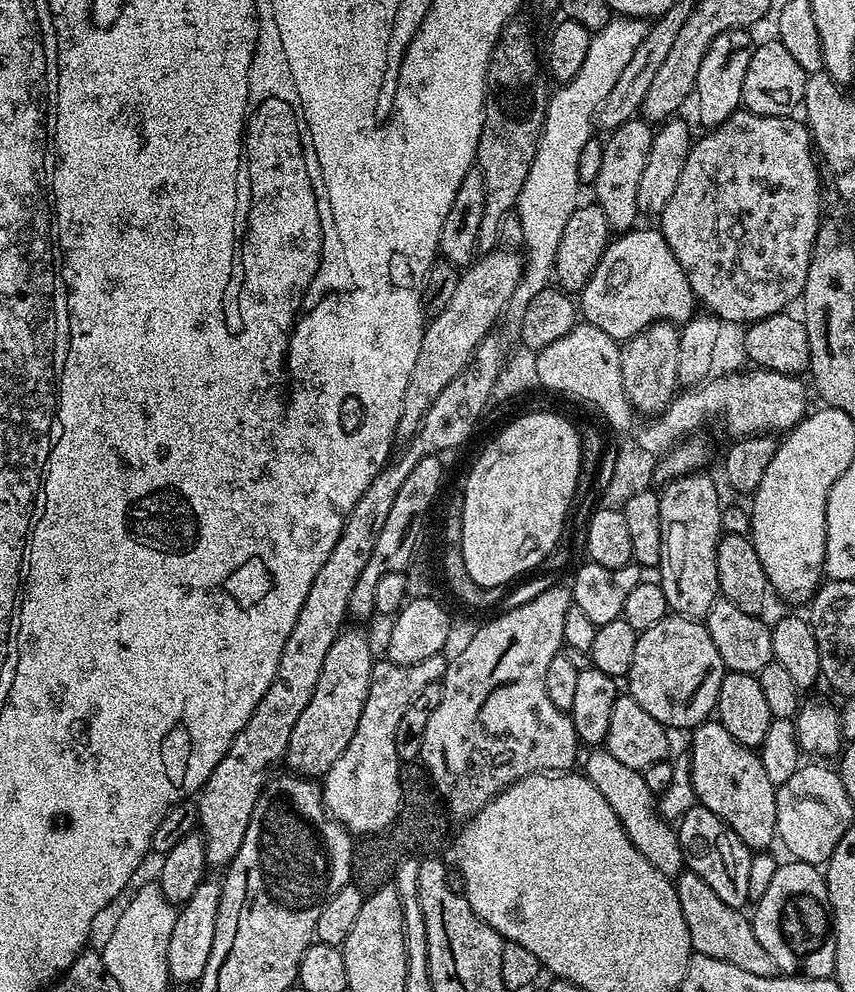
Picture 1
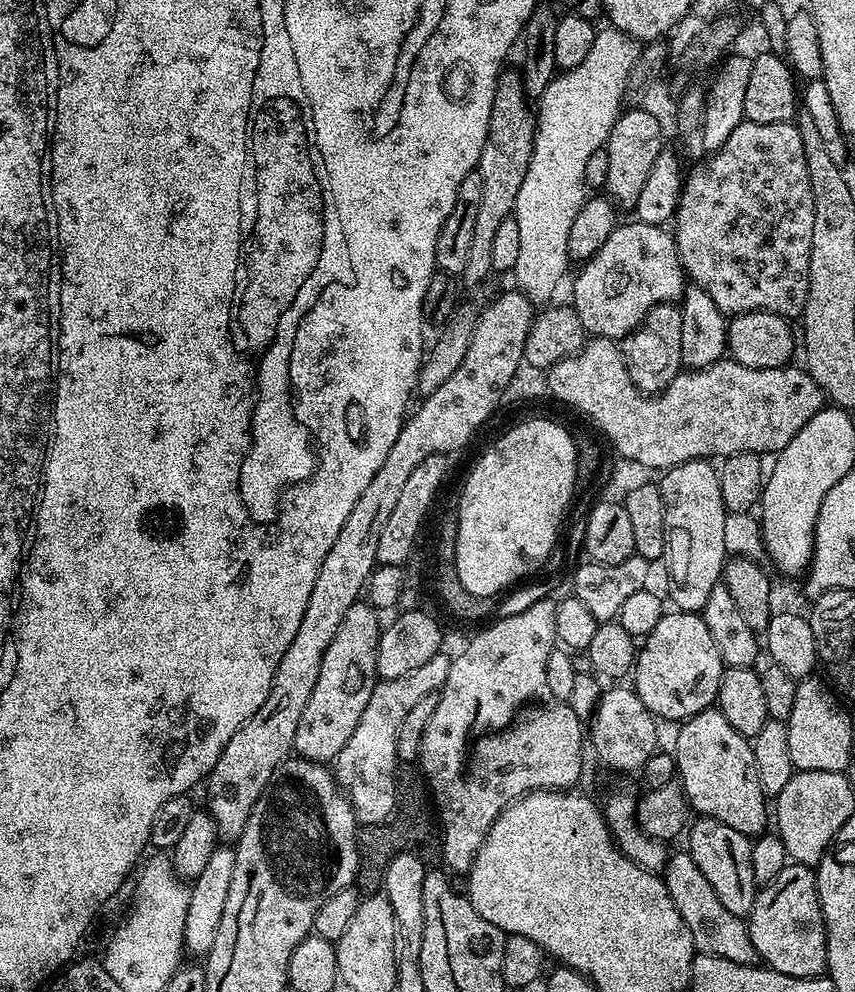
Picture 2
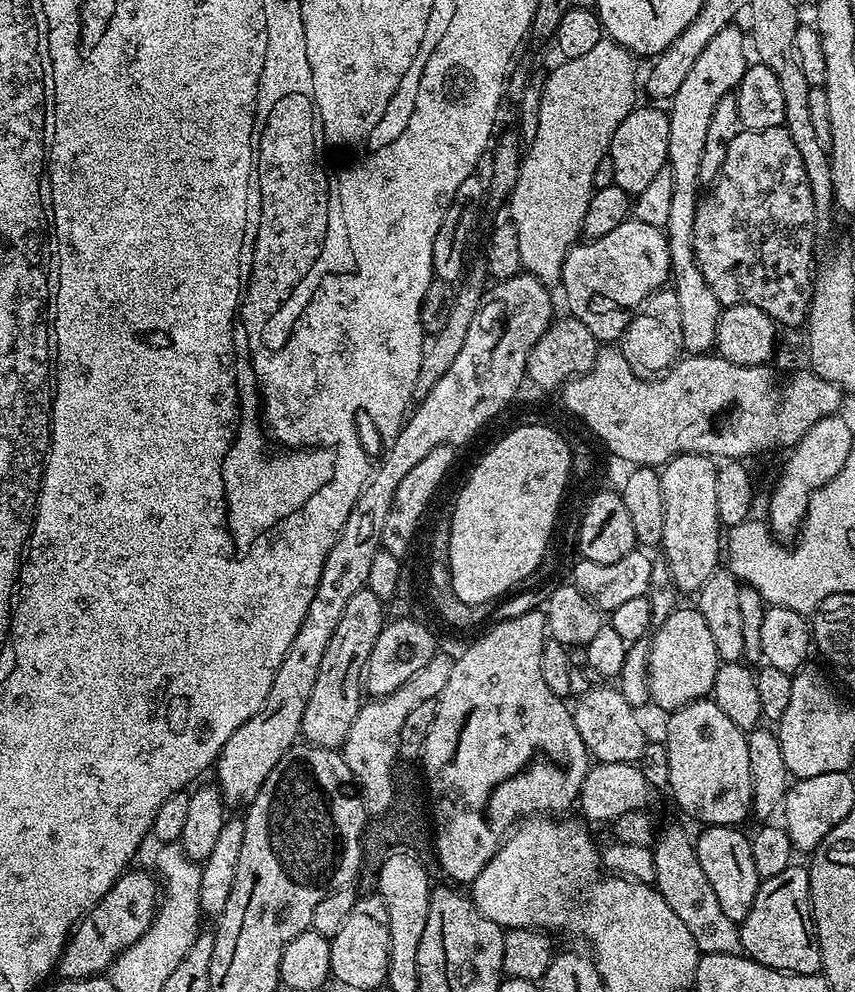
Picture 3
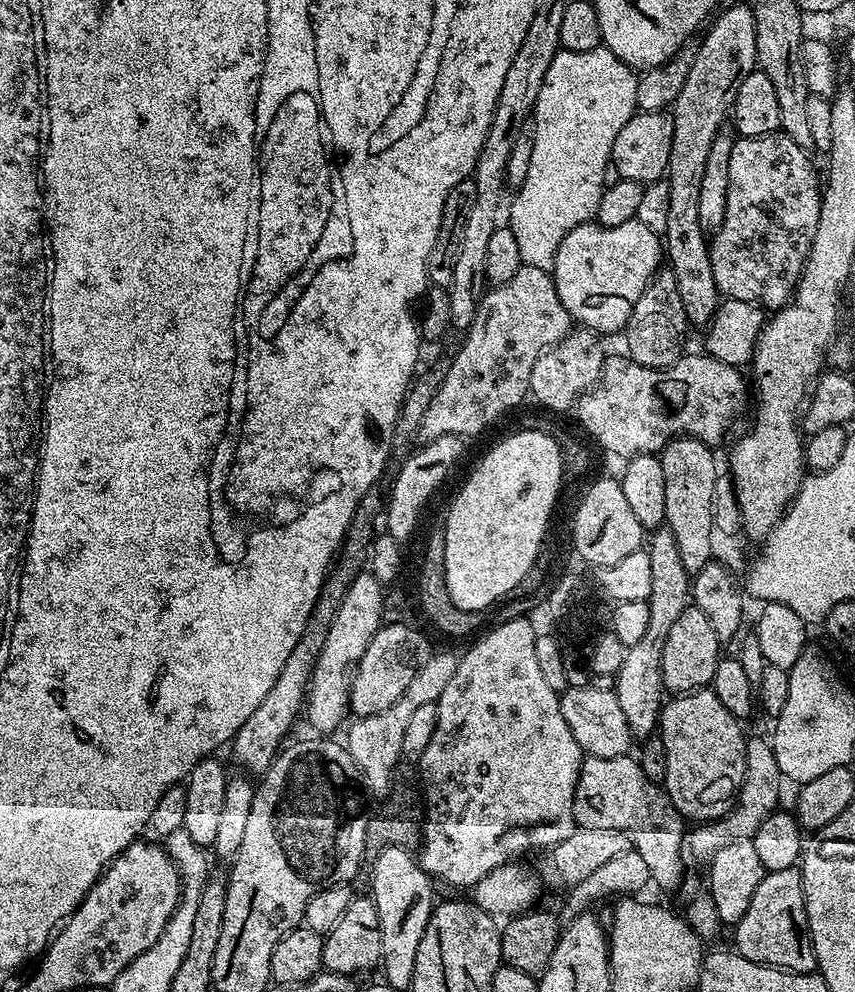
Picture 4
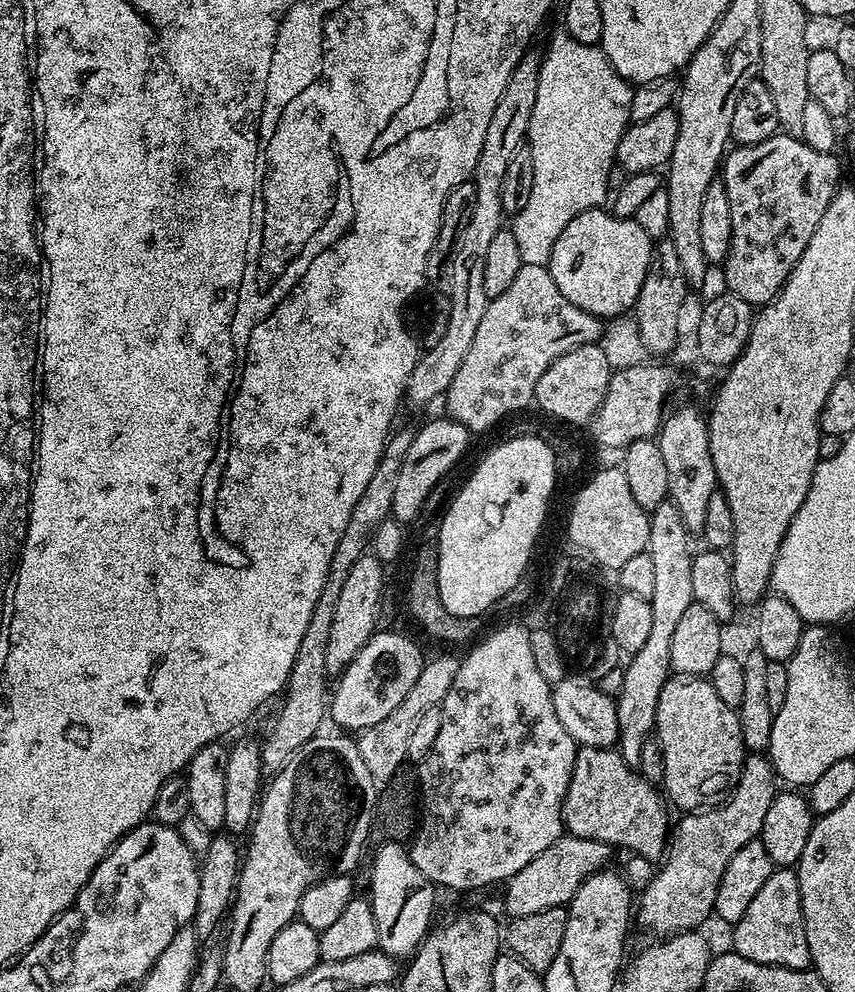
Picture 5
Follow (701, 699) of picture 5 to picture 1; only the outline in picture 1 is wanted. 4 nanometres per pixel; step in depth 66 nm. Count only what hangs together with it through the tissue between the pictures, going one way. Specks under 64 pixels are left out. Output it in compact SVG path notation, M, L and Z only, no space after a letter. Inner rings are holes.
M709 718L691 729L692 782L699 807L710 810L742 838L749 850L768 850L777 839L776 789L777 785L766 778L759 755L745 744L739 744L720 724L719 719Z

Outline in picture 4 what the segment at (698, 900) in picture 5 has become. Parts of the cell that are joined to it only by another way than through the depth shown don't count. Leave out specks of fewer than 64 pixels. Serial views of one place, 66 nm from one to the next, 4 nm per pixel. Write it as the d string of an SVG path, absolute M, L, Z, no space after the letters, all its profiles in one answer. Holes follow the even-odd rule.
M749 735L744 745L746 754L746 766L744 767L744 781L740 787L740 793L736 796L736 802L732 806L729 815L721 816L719 820L701 823L687 833L686 848L698 859L707 861L722 846L730 846L730 842L750 840L758 826L770 818L772 812L777 811L780 800L780 792L776 787L782 784L782 777L778 770L778 762L774 759L774 750L767 739L760 736Z

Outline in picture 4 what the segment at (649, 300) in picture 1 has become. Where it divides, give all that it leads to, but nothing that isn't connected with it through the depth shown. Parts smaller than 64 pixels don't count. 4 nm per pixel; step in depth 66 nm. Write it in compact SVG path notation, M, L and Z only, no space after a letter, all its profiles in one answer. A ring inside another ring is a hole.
M631 220L622 222L622 226L604 228L601 224L589 222L574 226L566 238L558 246L558 254L554 258L551 273L556 281L558 298L562 298L562 306L572 315L577 325L583 326L587 331L597 334L616 332L627 329L628 315L632 313L632 303L646 290L649 280L656 275L662 264L661 237L642 222Z

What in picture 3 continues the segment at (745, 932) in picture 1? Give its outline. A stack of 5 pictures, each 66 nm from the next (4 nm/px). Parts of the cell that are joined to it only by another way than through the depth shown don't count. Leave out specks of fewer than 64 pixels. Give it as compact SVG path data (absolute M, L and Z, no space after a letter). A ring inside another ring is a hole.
M668 828L659 833L658 839L652 848L656 891L666 898L666 906L678 914L678 919L690 930L694 942L701 954L730 954L737 955L740 947L740 924L735 920L726 918L710 881L702 870L702 862L698 862L696 845L693 837L687 836L680 828Z

